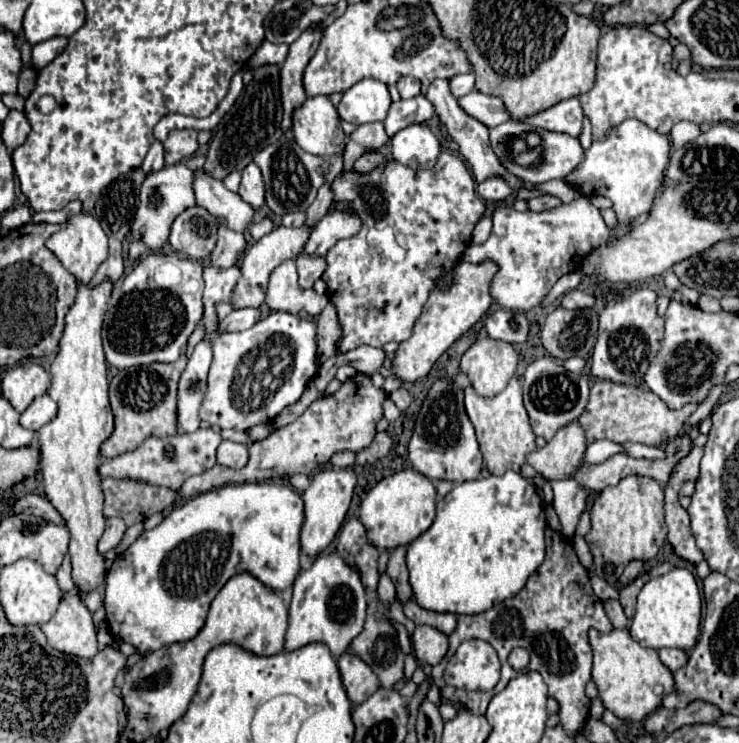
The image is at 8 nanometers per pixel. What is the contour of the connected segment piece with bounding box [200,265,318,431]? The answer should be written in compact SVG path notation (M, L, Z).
M240 267L204 269L204 327L214 351L208 371L208 385L200 419L212 427L248 431L258 423L272 423L272 419L288 405L296 403L318 371L316 355L316 323L300 319L292 313L272 311L246 331L228 333L220 329L216 305L230 303L232 289L240 279Z

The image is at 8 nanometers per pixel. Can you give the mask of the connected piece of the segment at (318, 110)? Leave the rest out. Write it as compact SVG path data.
M318 95L306 99L306 103L294 111L292 121L294 139L306 153L318 157L344 153L346 135L340 127L338 111L328 97Z

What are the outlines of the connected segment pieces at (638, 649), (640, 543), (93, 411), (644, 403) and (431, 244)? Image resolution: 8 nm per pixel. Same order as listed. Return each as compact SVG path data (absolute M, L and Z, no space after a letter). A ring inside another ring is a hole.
M590 629L590 645L594 651L592 681L598 685L600 699L606 709L626 721L642 721L646 715L656 711L662 705L662 697L672 693L674 675L660 661L658 651L642 647L636 643L628 629L614 629L604 635L596 629Z
M626 477L618 485L606 487L594 501L590 515L592 529L586 535L586 543L594 555L594 573L614 587L632 559L654 559L666 541L664 491L662 485L650 477Z
M104 281L98 287L78 285L78 295L72 305L72 309L66 315L66 327L64 335L60 339L60 351L50 367L52 373L52 385L48 389L48 395L58 403L58 415L48 425L40 429L38 435L38 447L40 447L40 471L44 475L44 493L48 501L56 507L56 511L62 515L64 525L70 529L70 557L72 557L72 581L76 585L76 591L80 595L94 591L98 585L104 583L106 577L106 559L98 551L98 541L104 533L104 491L102 491L102 477L98 473L100 467L100 445L112 435L114 429L114 415L108 403L108 375L106 375L106 359L102 351L102 317L106 311L106 303L110 299L114 285Z
M596 381L590 389L590 401L586 411L580 415L578 423L586 433L586 443L598 439L610 439L616 443L644 443L644 445L662 445L676 437L688 417L698 409L700 403L688 403L684 409L668 409L660 397L652 391L644 391L634 385L620 385L612 381Z
M442 151L436 167L430 171L404 169L404 165L388 161L384 167L378 167L368 175L358 175L350 171L338 177L332 185L332 191L334 197L348 199L352 197L352 209L362 217L364 223L360 233L356 233L350 239L340 239L326 255L328 267L322 279L328 287L328 297L338 311L342 331L338 339L338 351L346 353L348 349L356 349L360 345L384 347L388 341L402 343L412 335L414 323L418 321L422 307L430 297L430 291L450 289L450 285L440 285L440 281L454 273L454 267L464 255L464 249L468 249L470 245L474 225L480 221L484 213L484 203L480 197L476 197L474 191L474 177L460 157ZM374 227L376 229L392 227L394 231L392 245L370 243L368 233Z

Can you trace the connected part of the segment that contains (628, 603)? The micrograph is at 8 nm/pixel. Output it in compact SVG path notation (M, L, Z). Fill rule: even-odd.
M650 571L642 573L640 577L636 577L636 581L632 581L630 585L626 585L626 587L620 589L620 605L624 607L628 619L632 619L632 615L634 615L634 607L636 607L636 597L638 597L640 589L644 587L644 583L646 583L648 579L652 579L652 577L650 577Z

